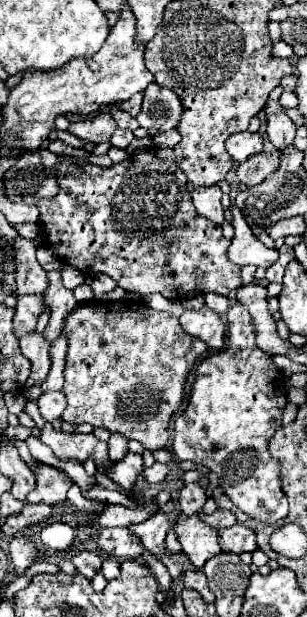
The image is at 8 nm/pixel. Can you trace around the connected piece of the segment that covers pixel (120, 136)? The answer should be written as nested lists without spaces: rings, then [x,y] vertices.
[[[115,129],[113,137],[111,137],[111,145],[119,147],[119,149],[127,149],[133,139],[135,137],[133,137],[133,133],[129,129]]]

